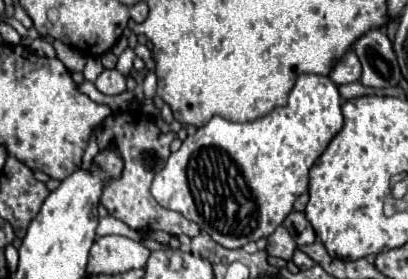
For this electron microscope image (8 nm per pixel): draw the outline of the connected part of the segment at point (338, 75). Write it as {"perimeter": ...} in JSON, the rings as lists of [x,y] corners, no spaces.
{"perimeter":[[[346,52],[342,56],[342,60],[334,66],[334,70],[330,72],[330,78],[334,84],[350,84],[350,82],[358,82],[362,76],[362,64],[356,56],[356,52]]]}

